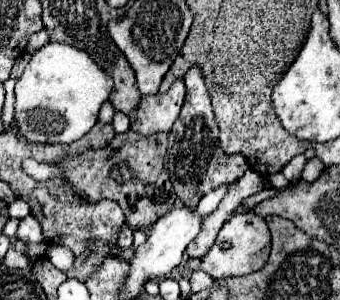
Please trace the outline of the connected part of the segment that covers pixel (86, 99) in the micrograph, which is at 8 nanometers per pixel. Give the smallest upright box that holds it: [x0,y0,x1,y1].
[16,42,114,142]

